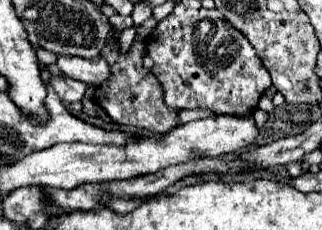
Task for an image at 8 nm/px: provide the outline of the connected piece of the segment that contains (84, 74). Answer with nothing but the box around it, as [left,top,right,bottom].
[57,56,109,84]

